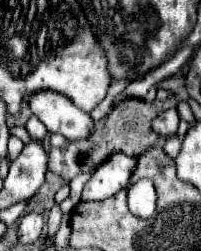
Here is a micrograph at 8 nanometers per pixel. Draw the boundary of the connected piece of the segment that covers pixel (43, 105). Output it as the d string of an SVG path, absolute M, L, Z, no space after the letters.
M32 93L28 101L32 113L46 125L50 133L60 133L68 141L76 141L92 133L94 121L90 119L90 115L74 107L68 97L62 97L62 93Z

